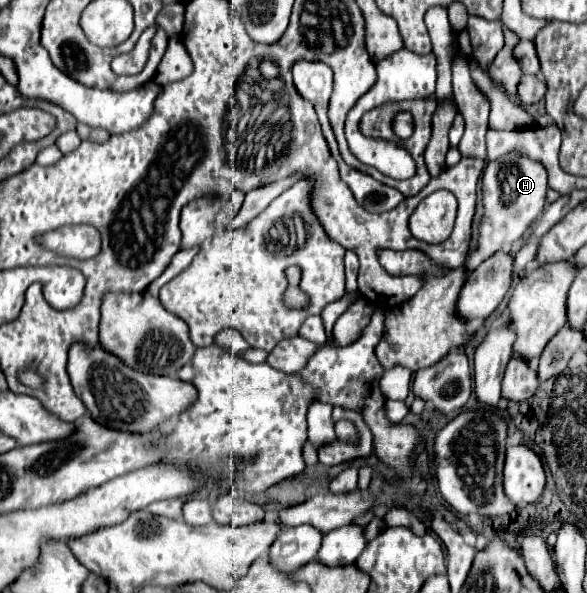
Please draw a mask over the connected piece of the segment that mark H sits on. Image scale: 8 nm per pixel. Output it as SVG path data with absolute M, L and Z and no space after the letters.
M508 154L500 160L488 162L484 176L482 176L484 216L478 228L478 246L476 246L476 252L468 256L466 262L474 264L476 268L482 260L490 258L494 252L522 238L524 232L530 228L530 224L542 214L546 190L548 190L546 170L540 162L522 158L518 154Z

